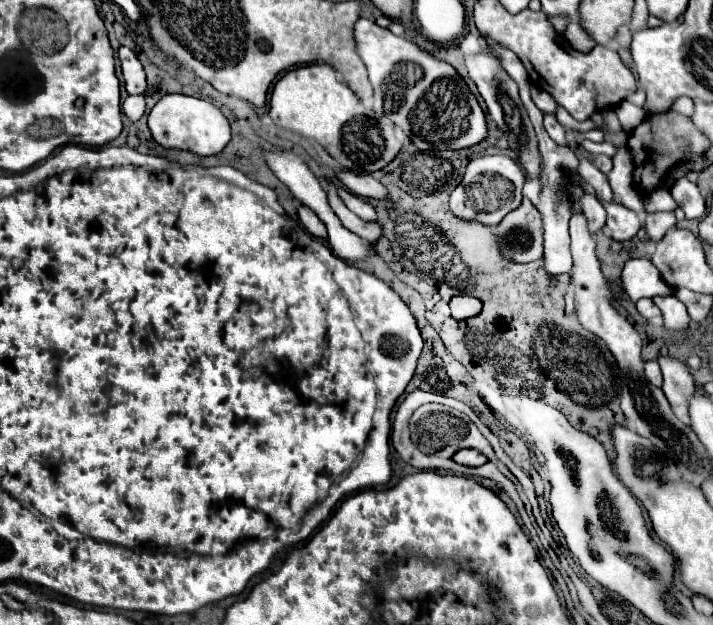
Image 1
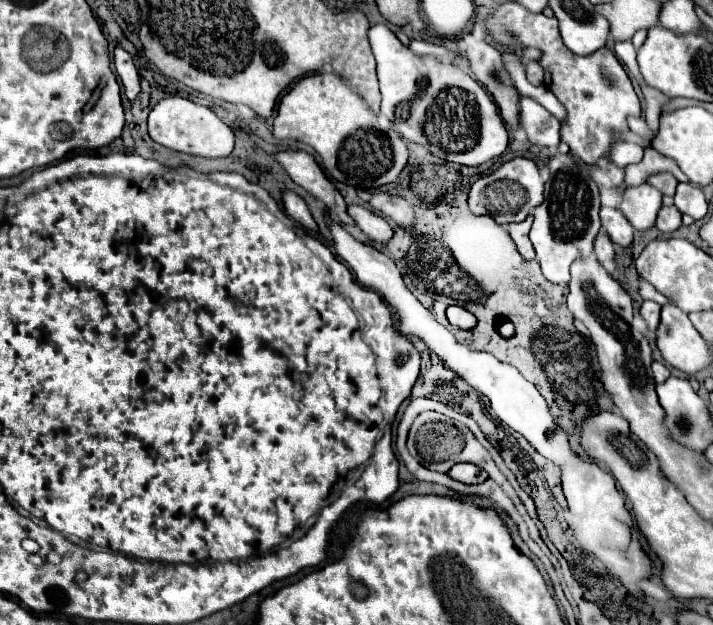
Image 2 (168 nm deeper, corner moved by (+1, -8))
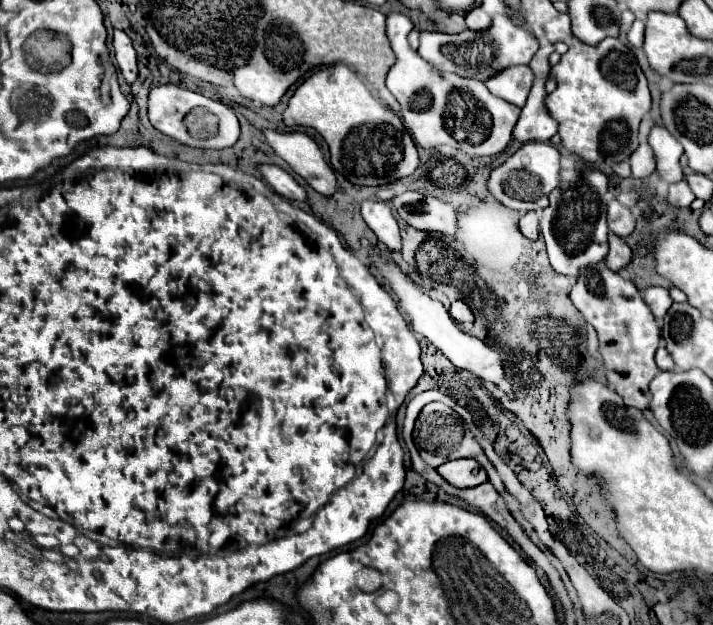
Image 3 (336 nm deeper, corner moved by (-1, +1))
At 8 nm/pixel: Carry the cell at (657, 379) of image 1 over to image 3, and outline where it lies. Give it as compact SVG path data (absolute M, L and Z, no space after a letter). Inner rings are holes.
M661 345L659 349L657 349L657 355L655 355L655 359L657 359L657 365L659 365L659 369L675 369L675 363L673 363L673 359L671 359L671 355L665 351L665 347Z

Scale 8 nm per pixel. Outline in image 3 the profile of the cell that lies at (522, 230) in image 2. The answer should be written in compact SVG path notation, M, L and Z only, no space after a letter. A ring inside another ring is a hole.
M531 211L525 217L521 217L519 221L519 229L527 239L537 239L539 237L539 221L537 221L537 213Z

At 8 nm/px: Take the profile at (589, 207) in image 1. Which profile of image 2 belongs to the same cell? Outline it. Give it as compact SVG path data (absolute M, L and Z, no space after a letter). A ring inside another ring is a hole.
M601 228L599 230L599 234L597 234L597 238L595 238L595 256L597 256L597 260L613 260L613 256L615 256L615 246L613 246L613 242L609 240L609 236L605 234L605 230Z

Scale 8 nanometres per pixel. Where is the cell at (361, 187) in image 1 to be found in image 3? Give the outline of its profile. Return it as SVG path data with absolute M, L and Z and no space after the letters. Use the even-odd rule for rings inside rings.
M407 191L397 195L391 203L397 215L413 229L441 235L455 235L457 231L457 209L447 201L425 197L417 191Z

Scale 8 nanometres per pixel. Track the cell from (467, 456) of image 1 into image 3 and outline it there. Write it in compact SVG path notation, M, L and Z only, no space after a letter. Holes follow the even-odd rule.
M475 459L447 461L437 471L447 483L451 483L457 489L477 487L487 481L487 473L483 471L483 467L479 467L479 463L475 463Z

